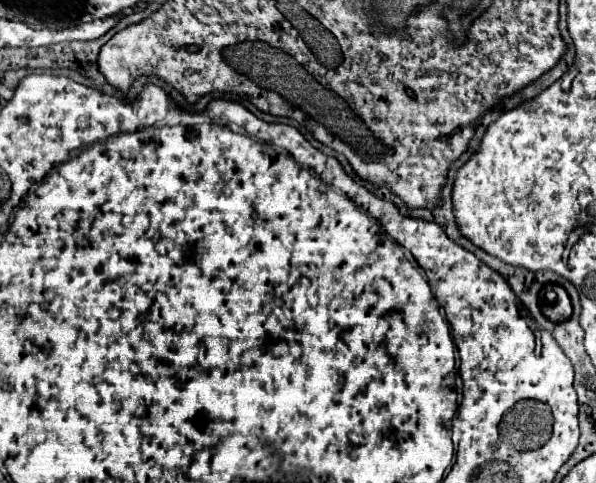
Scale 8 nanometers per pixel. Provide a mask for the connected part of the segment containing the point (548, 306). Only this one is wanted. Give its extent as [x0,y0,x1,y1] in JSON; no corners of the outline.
[540,283,572,323]

